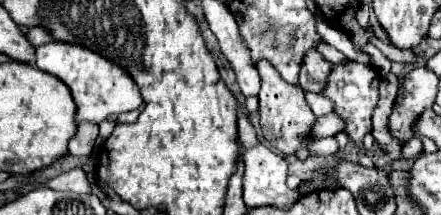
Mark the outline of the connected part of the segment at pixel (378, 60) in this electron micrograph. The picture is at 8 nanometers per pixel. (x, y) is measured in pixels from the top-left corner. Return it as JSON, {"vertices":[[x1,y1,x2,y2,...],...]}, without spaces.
{"vertices":[[367,44,360,52,371,57,371,64,378,70,381,77,385,77,390,72,391,61,373,44]]}

